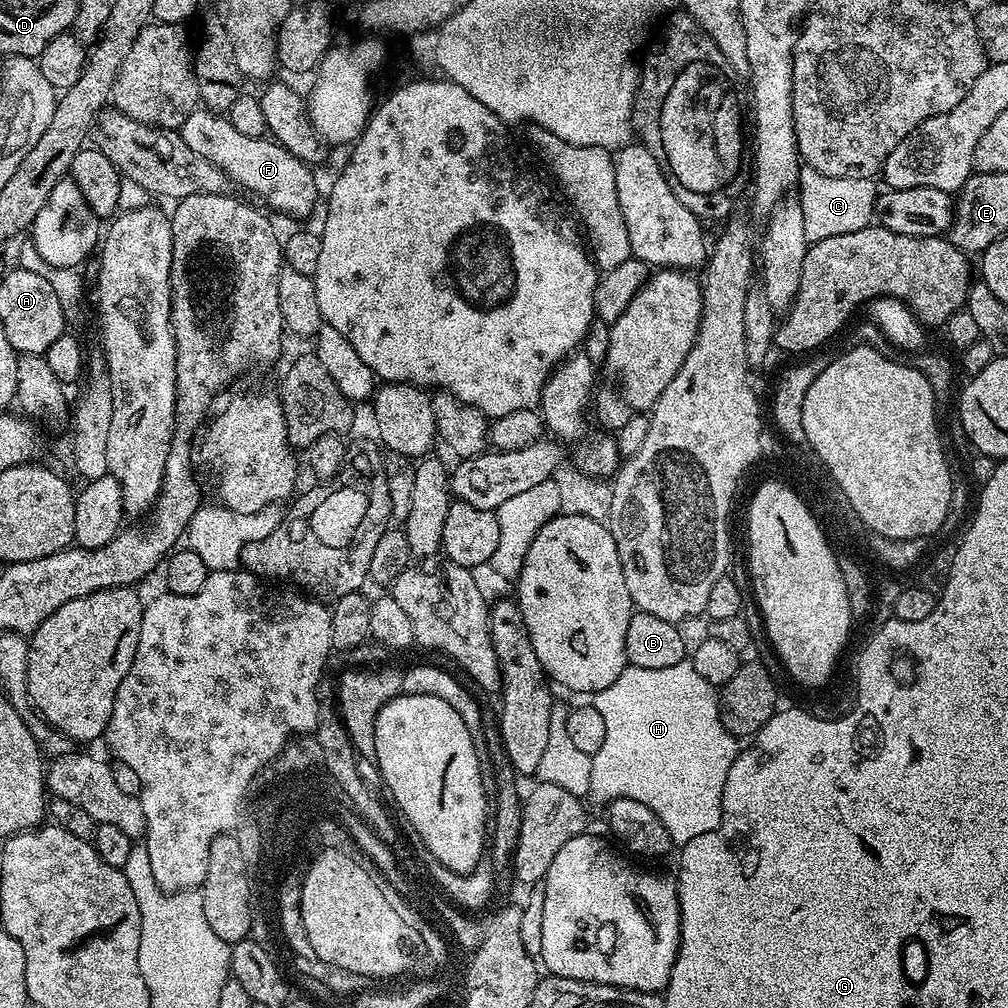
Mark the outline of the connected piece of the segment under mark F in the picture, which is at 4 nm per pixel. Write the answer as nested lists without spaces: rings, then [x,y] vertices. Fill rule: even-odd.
[[[197,107],[180,125],[180,136],[194,150],[194,154],[204,156],[214,166],[224,171],[225,177],[241,184],[248,192],[253,192],[261,205],[269,204],[284,216],[308,216],[316,208],[316,176],[313,169],[300,160],[290,150],[277,144],[271,138],[246,137],[236,130],[228,118],[207,108]]]

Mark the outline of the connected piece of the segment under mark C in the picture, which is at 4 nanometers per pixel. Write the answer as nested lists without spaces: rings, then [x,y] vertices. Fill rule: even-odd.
[[[803,165],[798,181],[797,200],[802,206],[803,230],[809,243],[822,238],[834,237],[840,233],[869,227],[875,219],[878,187],[871,177],[866,179],[846,178],[822,174],[813,167]]]

